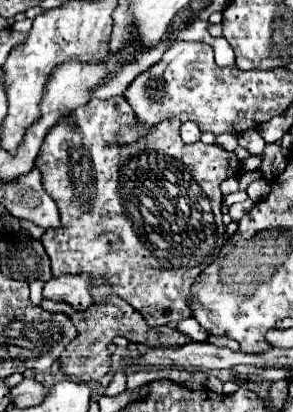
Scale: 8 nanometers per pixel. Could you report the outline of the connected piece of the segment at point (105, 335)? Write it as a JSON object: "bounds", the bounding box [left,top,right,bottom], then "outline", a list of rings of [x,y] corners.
{"bounds":[41,296,191,382],"outline":[[[115,296],[107,298],[101,306],[91,304],[87,310],[73,310],[73,306],[67,306],[67,302],[49,302],[45,298],[41,300],[41,306],[49,312],[63,312],[73,320],[79,336],[77,336],[77,340],[73,340],[65,348],[65,352],[59,358],[59,364],[61,364],[63,374],[67,374],[67,376],[71,376],[73,380],[79,380],[79,382],[97,382],[101,376],[105,376],[109,372],[111,358],[109,358],[109,352],[107,352],[107,346],[117,336],[125,336],[131,342],[141,342],[141,344],[151,346],[151,348],[183,346],[183,344],[191,342],[185,334],[181,334],[181,332],[177,332],[169,326],[157,326],[157,328],[147,326],[143,316],[137,310],[133,310],[133,306],[129,306],[125,300],[115,298]]]}

